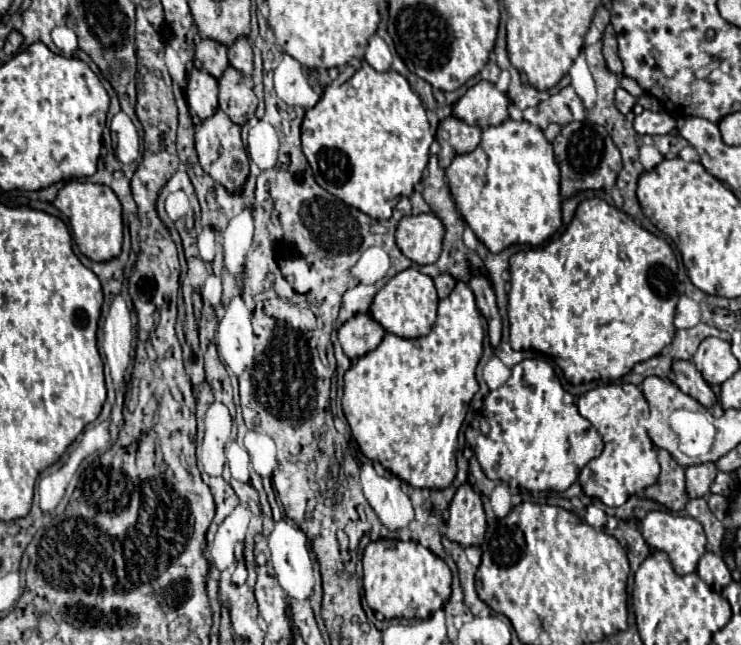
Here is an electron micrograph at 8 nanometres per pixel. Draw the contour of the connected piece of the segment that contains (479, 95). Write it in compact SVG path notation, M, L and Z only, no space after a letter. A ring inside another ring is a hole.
M480 81L470 87L462 99L456 101L454 115L470 125L486 129L492 125L500 125L508 119L510 103L510 97L498 91L496 85L492 85L490 81Z

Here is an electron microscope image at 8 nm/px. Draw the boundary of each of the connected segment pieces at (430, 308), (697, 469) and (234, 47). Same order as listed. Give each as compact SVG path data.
M410 267L406 271L400 271L396 277L392 277L374 297L370 315L384 325L386 331L396 333L400 337L422 337L430 333L434 321L436 321L436 307L438 307L438 295L432 277L420 273L418 269Z
M702 463L686 467L686 489L690 497L704 497L710 491L710 483L714 481L718 467L714 463Z
M238 37L228 47L228 61L232 67L242 71L246 77L252 75L252 47L246 37Z

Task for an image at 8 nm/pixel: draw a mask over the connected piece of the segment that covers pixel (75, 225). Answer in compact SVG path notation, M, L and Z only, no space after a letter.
M70 181L58 191L54 199L54 207L68 217L80 253L84 253L92 261L108 261L120 253L122 207L116 193L108 185L90 183L90 181Z

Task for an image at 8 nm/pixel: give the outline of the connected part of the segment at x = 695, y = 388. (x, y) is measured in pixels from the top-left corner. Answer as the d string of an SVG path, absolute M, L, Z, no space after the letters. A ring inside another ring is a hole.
M674 361L670 381L676 383L686 395L694 397L704 407L710 407L710 403L718 401L714 391L710 393L710 385L704 381L702 373L694 367L692 361Z

